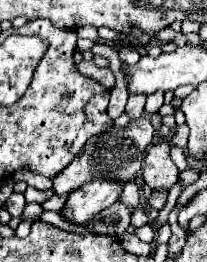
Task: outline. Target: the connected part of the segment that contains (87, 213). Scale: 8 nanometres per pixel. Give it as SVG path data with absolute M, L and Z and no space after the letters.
M94 179L88 185L84 185L84 189L72 191L60 213L72 223L88 225L102 209L118 201L120 191L122 191L122 185L116 181Z

